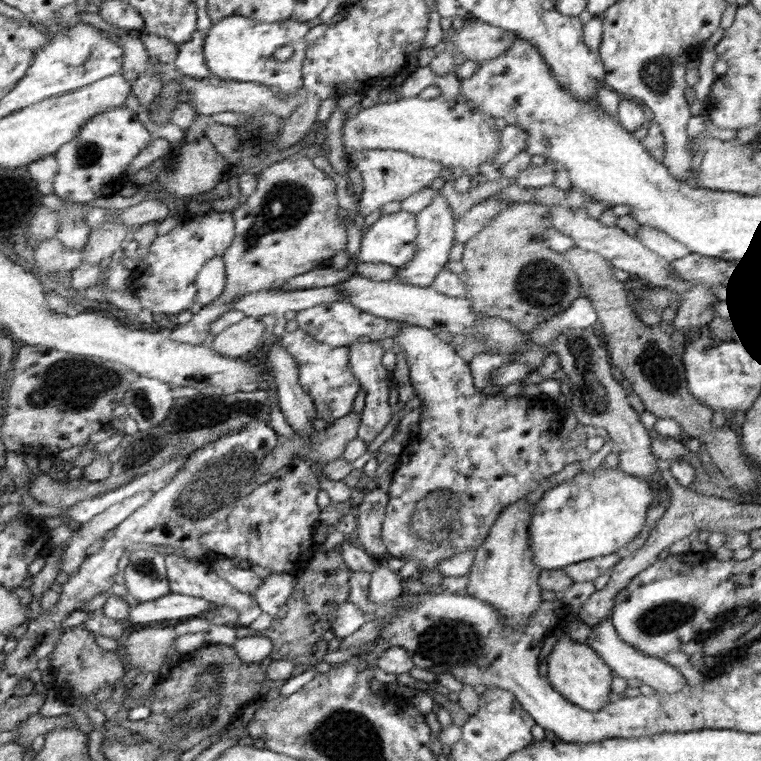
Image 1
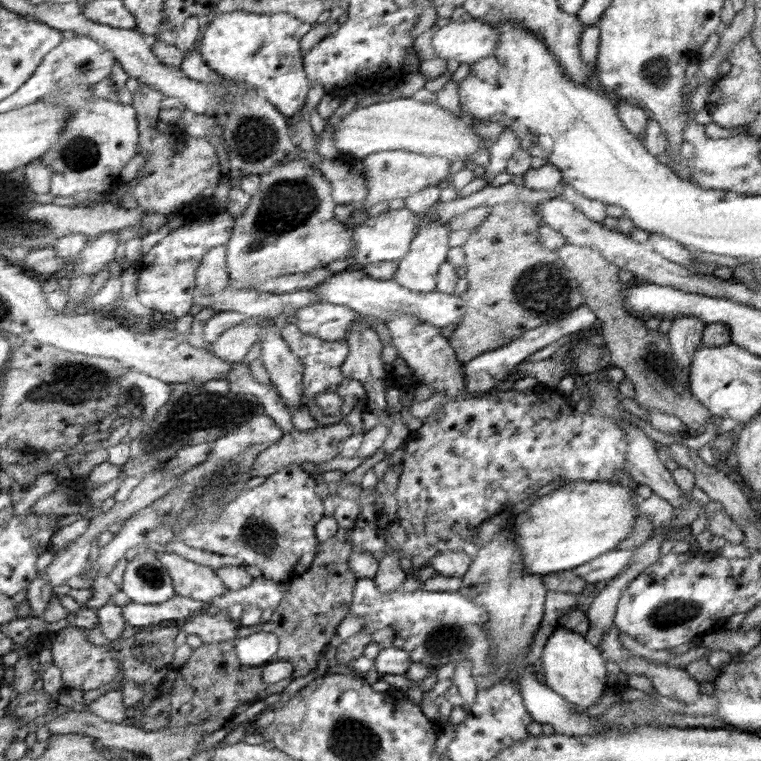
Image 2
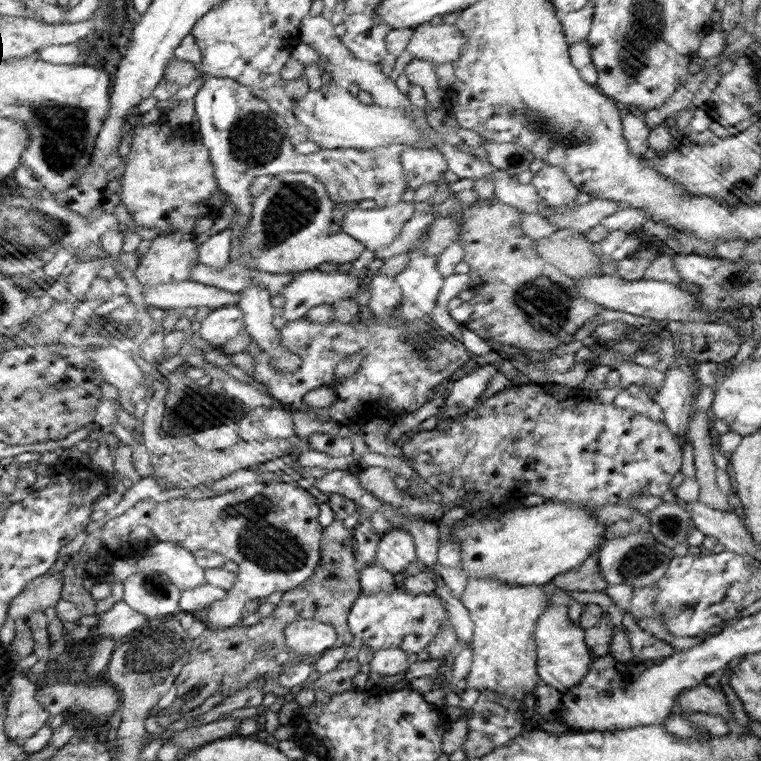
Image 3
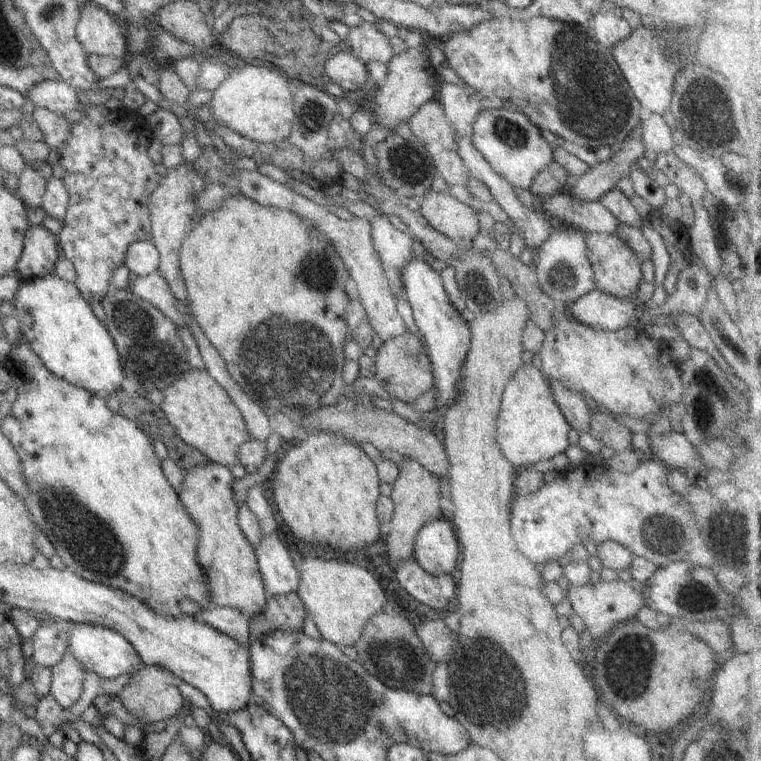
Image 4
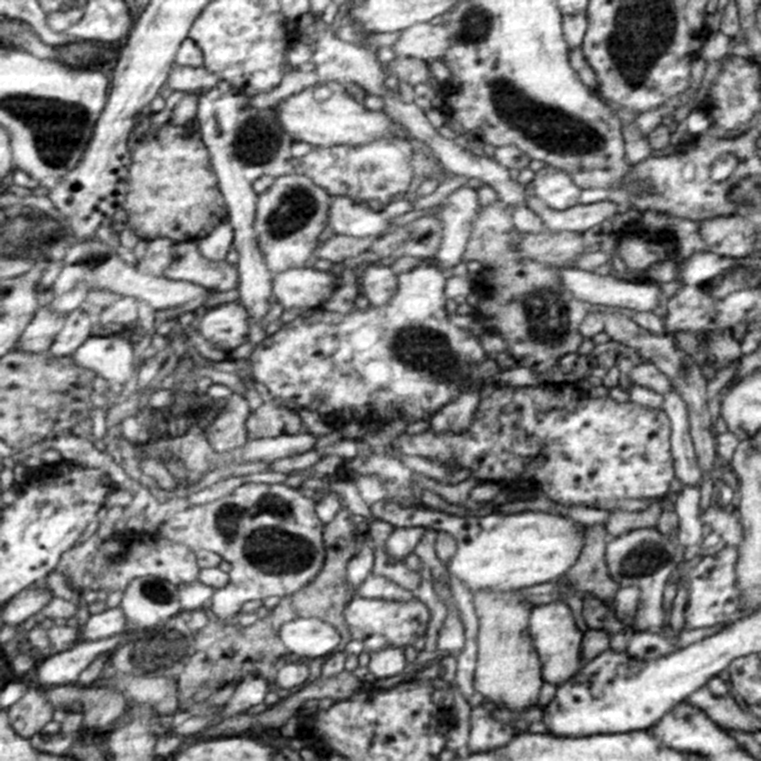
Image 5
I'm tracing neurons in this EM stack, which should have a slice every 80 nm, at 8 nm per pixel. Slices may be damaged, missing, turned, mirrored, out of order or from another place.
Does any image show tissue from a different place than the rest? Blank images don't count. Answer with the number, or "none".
4

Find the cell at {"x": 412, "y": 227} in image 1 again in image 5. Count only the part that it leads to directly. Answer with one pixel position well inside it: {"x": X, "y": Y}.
{"x": 347, "y": 218}

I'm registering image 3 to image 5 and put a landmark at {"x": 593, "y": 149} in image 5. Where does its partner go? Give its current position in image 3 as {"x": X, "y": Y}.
{"x": 593, "y": 149}

